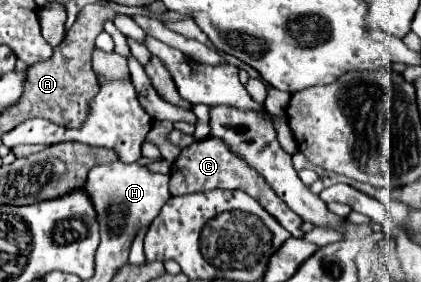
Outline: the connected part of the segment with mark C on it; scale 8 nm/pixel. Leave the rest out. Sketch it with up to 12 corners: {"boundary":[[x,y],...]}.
{"boundary":[[222,139],[180,151],[174,197],[216,187],[246,191],[286,231],[302,219]]}

